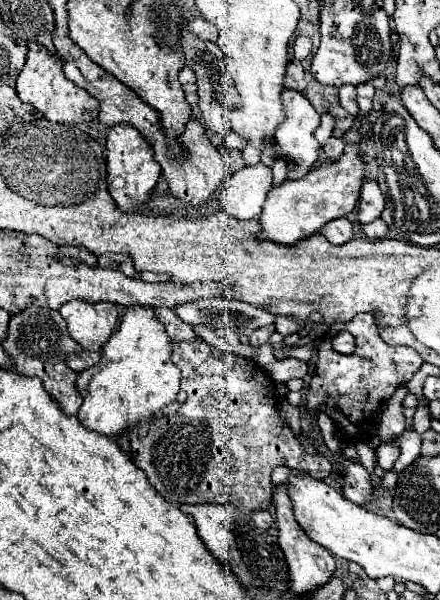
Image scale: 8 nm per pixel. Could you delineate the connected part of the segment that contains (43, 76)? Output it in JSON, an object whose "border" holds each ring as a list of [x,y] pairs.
{"border":[[[28,43],[28,61],[16,79],[16,91],[24,103],[34,105],[38,111],[44,113],[48,121],[54,123],[84,123],[96,119],[100,113],[98,101],[82,87],[68,81],[58,61],[50,57],[48,51],[42,49],[42,45],[36,43]]]}

